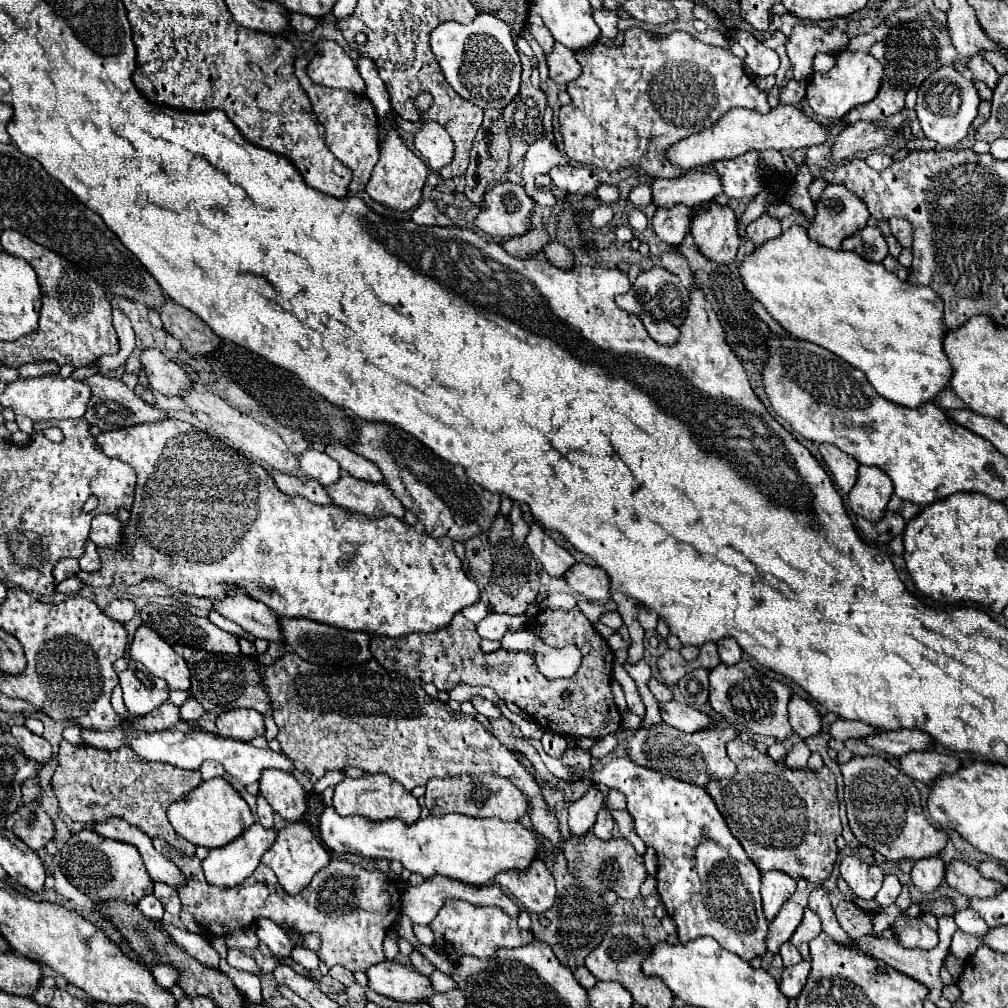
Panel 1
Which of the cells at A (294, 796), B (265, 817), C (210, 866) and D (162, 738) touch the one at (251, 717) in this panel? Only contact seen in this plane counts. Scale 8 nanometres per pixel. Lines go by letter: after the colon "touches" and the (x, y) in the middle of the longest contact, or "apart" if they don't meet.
A: apart
B: apart
C: apart
D: touches (231, 738)

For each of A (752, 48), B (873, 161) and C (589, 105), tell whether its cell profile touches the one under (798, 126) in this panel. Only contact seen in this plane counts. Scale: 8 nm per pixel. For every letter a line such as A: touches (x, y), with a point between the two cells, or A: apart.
A: apart
B: apart
C: touches (715, 123)

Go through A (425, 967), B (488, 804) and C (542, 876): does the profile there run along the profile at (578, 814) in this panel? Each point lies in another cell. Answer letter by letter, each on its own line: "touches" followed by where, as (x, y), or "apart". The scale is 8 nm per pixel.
A: apart
B: apart
C: apart

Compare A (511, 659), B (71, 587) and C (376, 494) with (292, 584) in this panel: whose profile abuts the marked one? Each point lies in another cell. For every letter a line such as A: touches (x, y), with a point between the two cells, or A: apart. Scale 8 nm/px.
A: touches (415, 632)
B: touches (81, 580)
C: touches (365, 516)

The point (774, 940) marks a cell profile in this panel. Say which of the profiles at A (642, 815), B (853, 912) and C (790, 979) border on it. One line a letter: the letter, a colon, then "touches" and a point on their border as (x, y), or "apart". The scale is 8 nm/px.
A: touches (766, 936)
B: apart
C: apart

